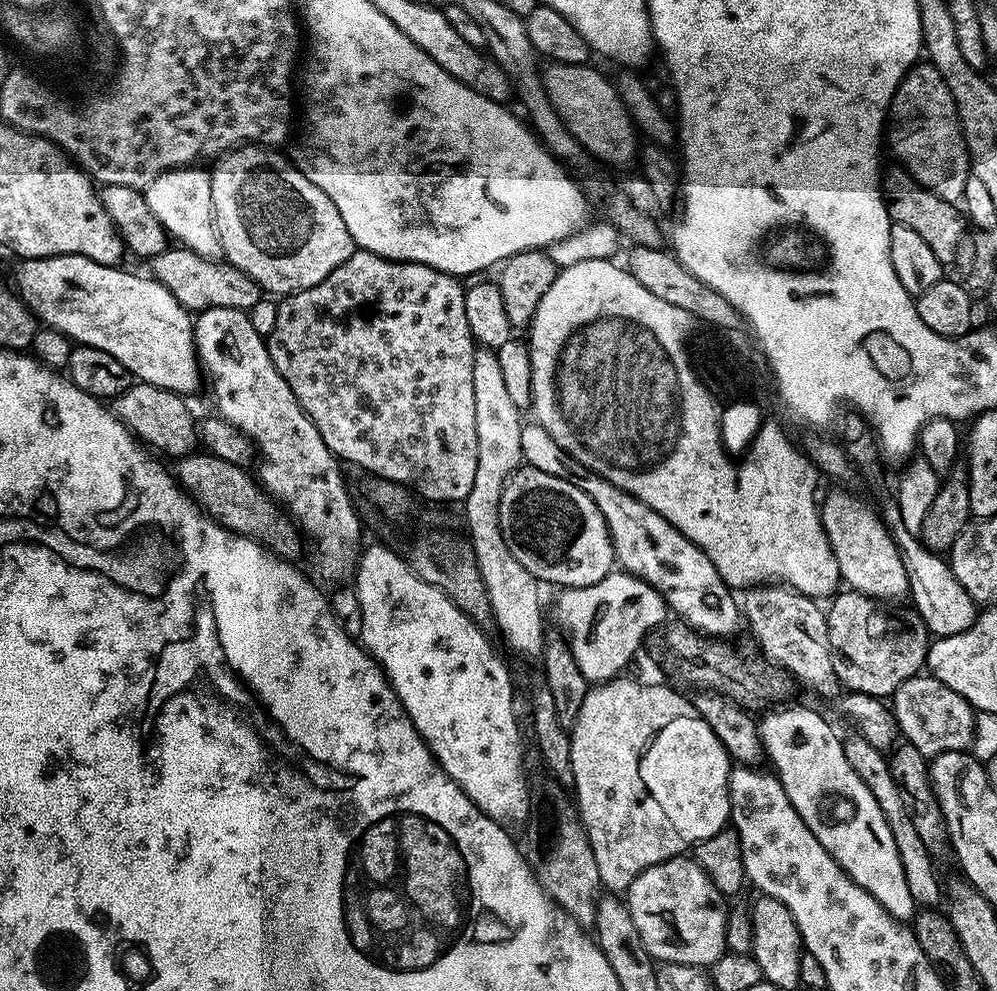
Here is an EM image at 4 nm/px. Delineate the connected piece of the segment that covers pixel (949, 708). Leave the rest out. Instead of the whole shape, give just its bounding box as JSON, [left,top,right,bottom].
[890,674,977,756]

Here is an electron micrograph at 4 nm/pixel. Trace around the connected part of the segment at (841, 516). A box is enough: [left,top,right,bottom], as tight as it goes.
[820,490,909,602]

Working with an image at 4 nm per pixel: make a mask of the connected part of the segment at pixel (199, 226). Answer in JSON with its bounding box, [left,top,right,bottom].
[142,166,220,257]

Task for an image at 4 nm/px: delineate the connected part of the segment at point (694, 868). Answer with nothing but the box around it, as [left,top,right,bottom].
[626,855,730,966]

